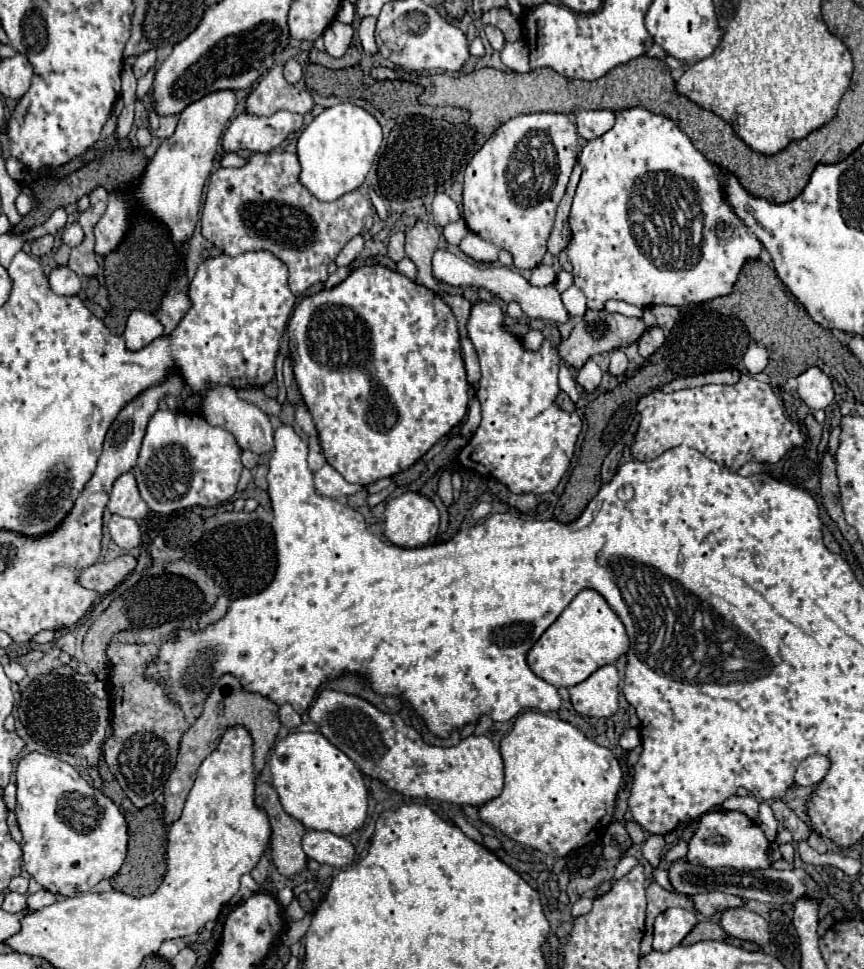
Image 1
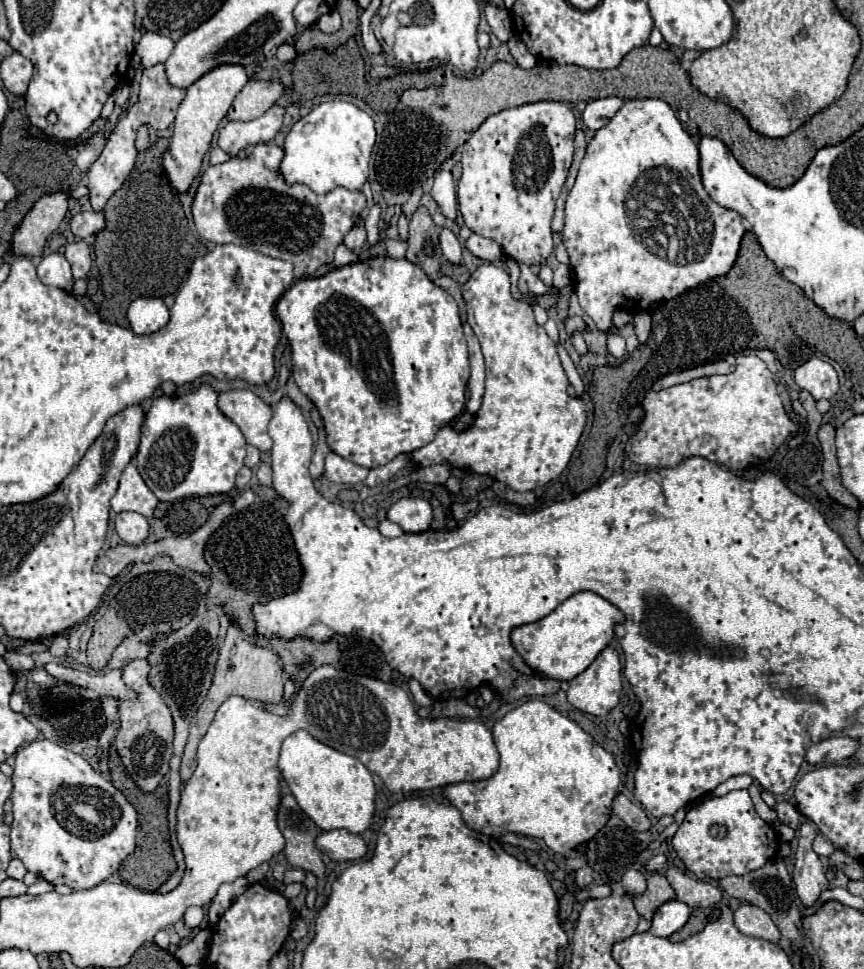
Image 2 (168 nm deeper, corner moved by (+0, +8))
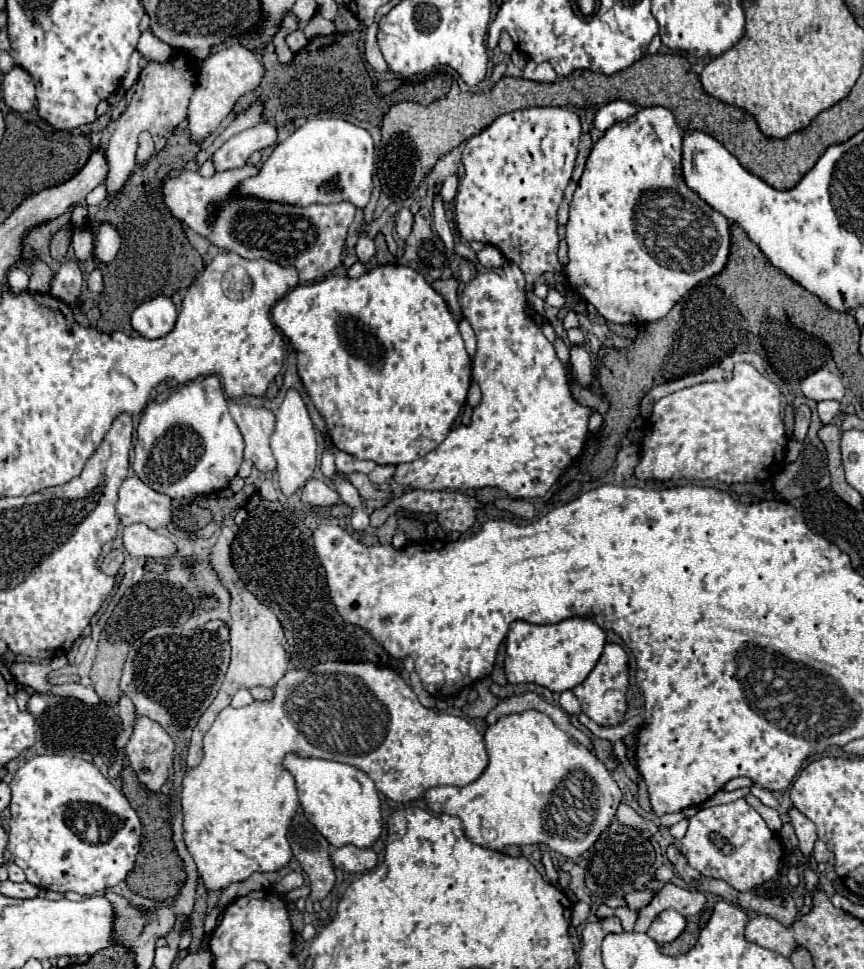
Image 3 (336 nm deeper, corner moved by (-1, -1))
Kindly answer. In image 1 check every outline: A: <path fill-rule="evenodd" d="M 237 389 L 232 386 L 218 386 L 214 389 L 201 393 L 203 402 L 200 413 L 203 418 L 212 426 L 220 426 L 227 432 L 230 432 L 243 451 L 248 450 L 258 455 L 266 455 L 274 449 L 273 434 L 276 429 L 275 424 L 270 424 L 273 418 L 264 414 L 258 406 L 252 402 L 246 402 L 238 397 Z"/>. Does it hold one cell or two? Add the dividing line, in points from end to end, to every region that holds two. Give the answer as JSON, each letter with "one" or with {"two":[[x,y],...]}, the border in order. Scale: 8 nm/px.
{"A":"one"}

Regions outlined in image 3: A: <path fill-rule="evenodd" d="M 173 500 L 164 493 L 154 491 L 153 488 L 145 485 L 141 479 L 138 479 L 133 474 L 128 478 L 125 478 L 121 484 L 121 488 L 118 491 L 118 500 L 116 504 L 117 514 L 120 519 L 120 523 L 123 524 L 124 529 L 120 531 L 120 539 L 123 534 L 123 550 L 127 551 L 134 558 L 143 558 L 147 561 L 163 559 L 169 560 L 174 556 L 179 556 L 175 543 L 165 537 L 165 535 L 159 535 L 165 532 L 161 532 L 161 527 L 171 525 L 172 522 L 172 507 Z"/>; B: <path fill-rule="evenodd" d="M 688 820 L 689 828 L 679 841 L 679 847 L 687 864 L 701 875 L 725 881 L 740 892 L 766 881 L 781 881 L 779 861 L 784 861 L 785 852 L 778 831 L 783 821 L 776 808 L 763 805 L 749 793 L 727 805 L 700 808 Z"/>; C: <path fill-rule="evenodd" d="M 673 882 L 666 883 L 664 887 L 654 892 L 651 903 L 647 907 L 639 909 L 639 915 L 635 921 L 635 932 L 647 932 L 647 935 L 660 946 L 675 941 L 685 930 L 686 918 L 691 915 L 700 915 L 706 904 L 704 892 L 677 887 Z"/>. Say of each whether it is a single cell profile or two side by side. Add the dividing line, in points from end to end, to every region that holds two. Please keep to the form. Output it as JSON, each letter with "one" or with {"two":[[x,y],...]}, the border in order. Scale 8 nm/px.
{"A":{"two":[[125,526],[142,523],[160,531]]},"B":{"two":[[744,798],[766,825],[777,833]]},"C":{"two":[[686,917],[672,908],[667,908],[650,923],[645,931]]}}

